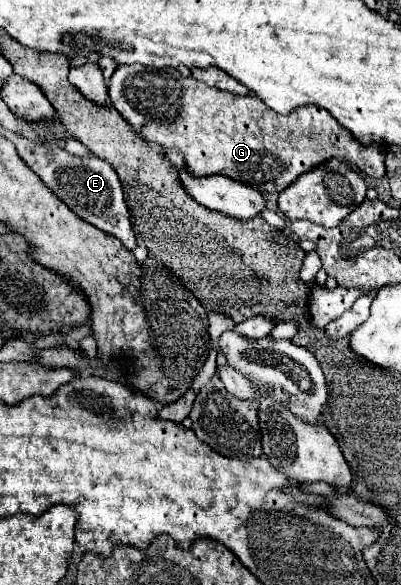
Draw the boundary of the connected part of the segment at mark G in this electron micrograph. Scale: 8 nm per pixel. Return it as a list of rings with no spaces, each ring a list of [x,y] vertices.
[[[119,65],[109,81],[113,107],[133,129],[163,149],[179,149],[193,175],[227,175],[261,193],[283,191],[299,175],[329,159],[355,165],[371,179],[385,177],[385,151],[377,145],[361,147],[349,131],[319,107],[299,107],[287,117],[277,115],[257,97],[239,97],[197,79],[181,79],[177,69],[149,69]]]

